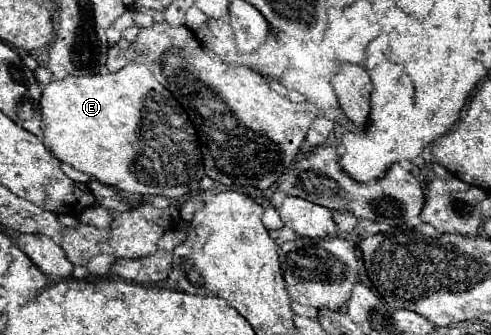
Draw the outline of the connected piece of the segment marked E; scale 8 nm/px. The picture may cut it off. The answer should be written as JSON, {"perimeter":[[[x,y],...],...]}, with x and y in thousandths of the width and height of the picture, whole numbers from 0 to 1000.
{"perimeter":[[[265,188],[236,218],[171,218],[110,236],[86,260],[81,337],[86,409],[110,469],[253,576],[367,594],[387,570],[399,570],[407,534],[415,528],[415,499],[403,475],[395,373],[354,284],[330,260],[314,236],[314,218],[289,188]]]}

